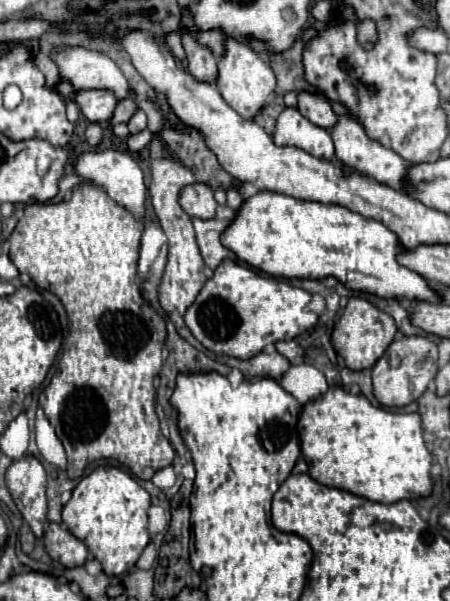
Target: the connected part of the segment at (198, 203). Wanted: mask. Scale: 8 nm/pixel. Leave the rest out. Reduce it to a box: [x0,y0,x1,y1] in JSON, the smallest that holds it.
[180,182,218,220]

